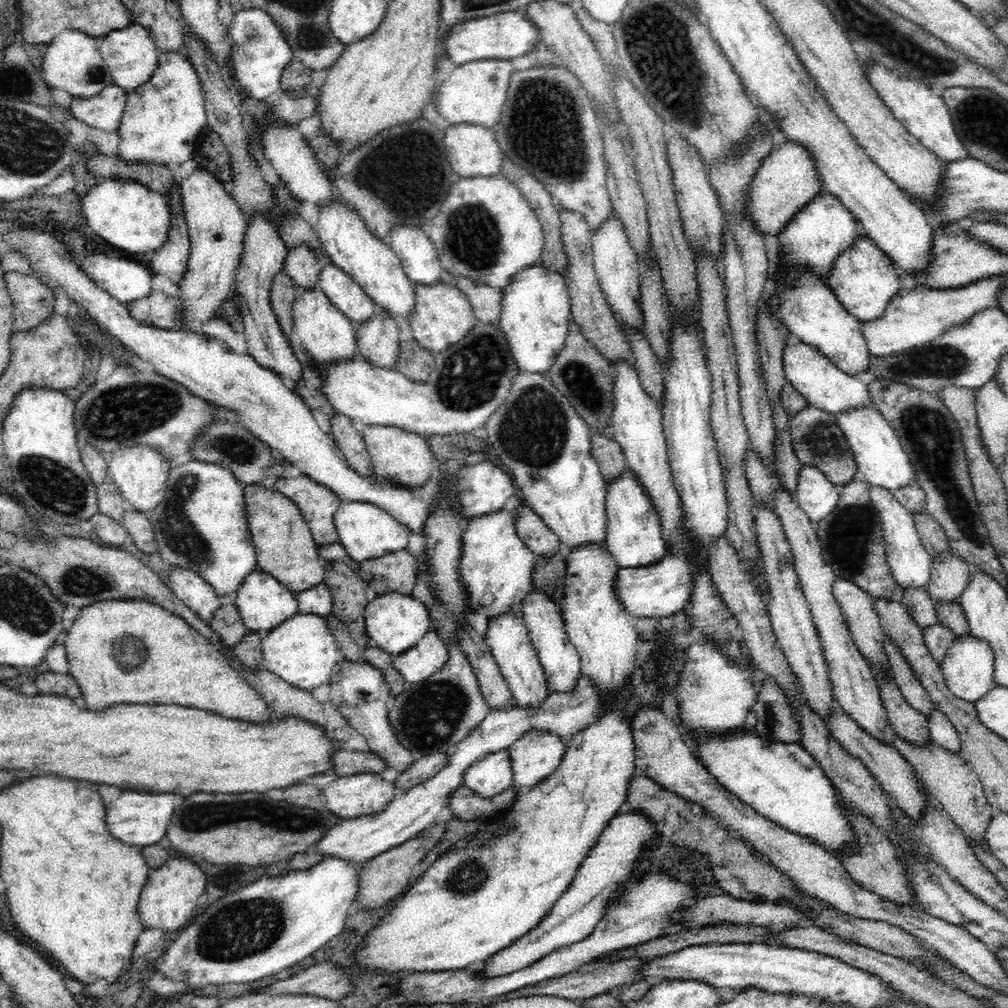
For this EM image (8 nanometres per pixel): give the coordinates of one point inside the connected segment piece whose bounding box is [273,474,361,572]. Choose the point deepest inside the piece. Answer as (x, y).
(317, 504)

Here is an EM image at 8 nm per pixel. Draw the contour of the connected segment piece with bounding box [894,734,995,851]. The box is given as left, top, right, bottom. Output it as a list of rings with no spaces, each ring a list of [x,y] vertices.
[[[895,734],[894,738],[898,753],[904,756],[908,763],[912,764],[916,775],[920,777],[928,792],[938,799],[944,811],[964,831],[967,840],[984,845],[984,848],[988,851],[987,844],[985,844],[985,832],[988,830],[988,824],[994,818],[995,810],[988,803],[984,788],[977,775],[972,771],[970,764],[964,762],[963,756],[946,751],[934,742],[927,746],[918,746],[900,739]]]

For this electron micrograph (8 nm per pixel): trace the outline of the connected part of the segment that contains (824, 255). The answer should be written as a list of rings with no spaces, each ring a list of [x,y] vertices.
[[[824,192],[816,195],[811,203],[808,203],[802,211],[796,214],[794,219],[783,228],[783,231],[772,239],[772,242],[790,244],[788,249],[796,261],[808,262],[808,265],[812,265],[812,269],[816,270],[816,273],[822,273],[826,277],[833,268],[837,254],[845,249],[856,236],[860,236],[858,221],[851,216],[851,212],[844,207],[838,197]]]

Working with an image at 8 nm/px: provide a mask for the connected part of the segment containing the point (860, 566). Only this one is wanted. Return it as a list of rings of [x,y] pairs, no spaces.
[[[856,479],[842,486],[836,508],[815,525],[819,544],[837,578],[846,577],[854,581],[872,597],[901,602],[903,590],[891,575],[885,552],[883,524],[870,498],[868,486],[867,482]]]

